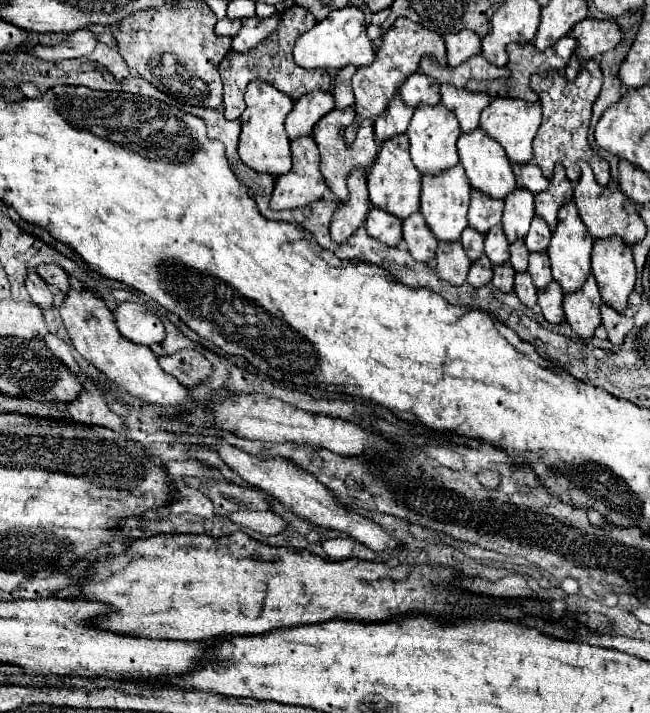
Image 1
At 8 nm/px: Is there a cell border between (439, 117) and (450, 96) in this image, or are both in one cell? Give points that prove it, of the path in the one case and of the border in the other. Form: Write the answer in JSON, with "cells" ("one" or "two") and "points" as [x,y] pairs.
{"cells":"two","points":[[440,103],[443,106],[445,106],[446,109],[449,109],[451,110],[451,112],[455,113],[455,116],[459,121],[462,133]]}

